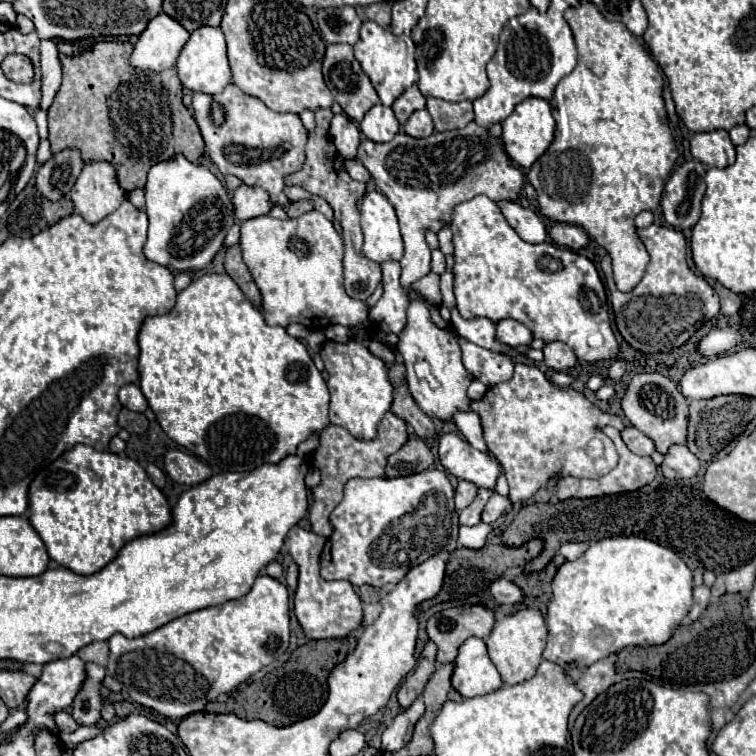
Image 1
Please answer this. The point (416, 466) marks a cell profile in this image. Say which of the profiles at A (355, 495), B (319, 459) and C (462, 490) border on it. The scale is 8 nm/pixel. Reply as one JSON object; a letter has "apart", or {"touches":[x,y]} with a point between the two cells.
{"A":{"touches":[409,474]},"B":{"touches":[394,452]},"C":"apart"}

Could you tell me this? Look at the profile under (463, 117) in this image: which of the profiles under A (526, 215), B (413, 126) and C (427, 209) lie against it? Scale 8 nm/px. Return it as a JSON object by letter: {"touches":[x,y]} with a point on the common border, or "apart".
{"A":"apart","B":{"touches":[431,117]},"C":{"touches":[454,128]}}

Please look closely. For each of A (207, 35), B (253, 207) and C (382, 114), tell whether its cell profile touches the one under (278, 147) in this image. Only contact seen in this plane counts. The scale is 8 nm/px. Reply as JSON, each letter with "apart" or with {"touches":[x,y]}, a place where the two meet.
{"A":{"touches":[214,93]},"B":{"touches":[262,188]},"C":"apart"}

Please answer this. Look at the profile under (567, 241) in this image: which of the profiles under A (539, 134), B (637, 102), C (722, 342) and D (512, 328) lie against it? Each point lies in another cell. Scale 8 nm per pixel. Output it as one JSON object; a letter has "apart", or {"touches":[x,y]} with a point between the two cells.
{"A":"apart","B":{"touches":[577,225]},"C":"apart","D":"apart"}

